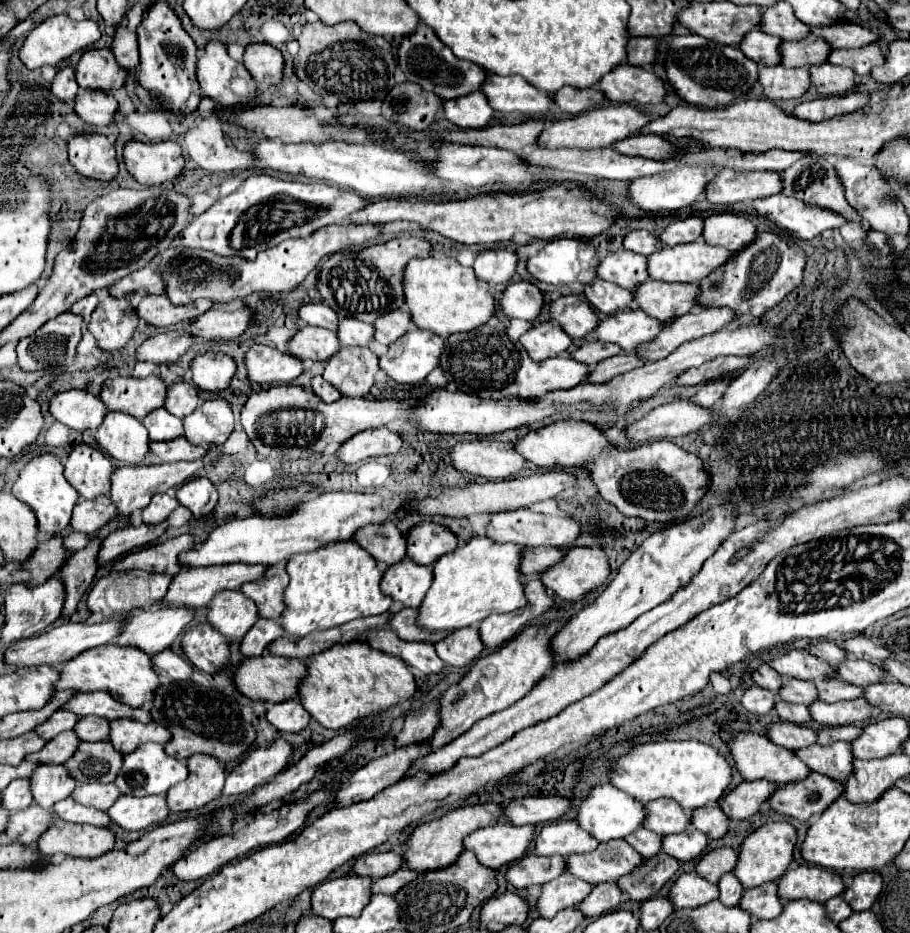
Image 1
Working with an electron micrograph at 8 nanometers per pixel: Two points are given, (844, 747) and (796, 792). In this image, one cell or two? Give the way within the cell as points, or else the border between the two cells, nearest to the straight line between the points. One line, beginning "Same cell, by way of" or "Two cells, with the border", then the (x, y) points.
Two cells, with the border (813, 771), (819, 772), (824, 776), (830, 777), (834, 780), (839, 780), (840, 782), (844, 783)

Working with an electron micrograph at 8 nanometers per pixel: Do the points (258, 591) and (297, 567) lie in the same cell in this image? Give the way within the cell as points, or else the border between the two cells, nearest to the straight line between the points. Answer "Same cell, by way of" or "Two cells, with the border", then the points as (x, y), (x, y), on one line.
Two cells, with the border (279, 619), (286, 611), (283, 595), (285, 595), (285, 589), (290, 581), (290, 575), (285, 567), (286, 561)

